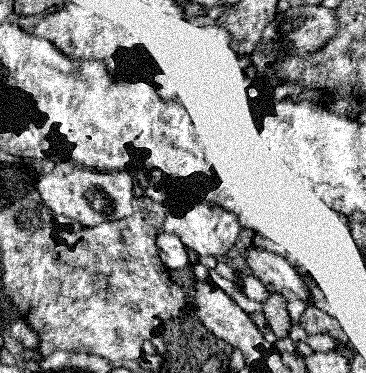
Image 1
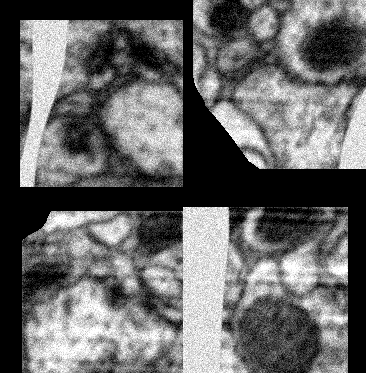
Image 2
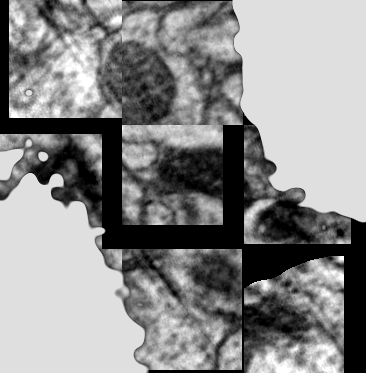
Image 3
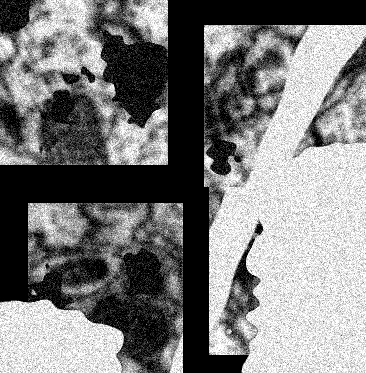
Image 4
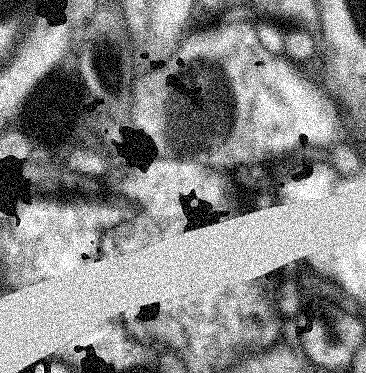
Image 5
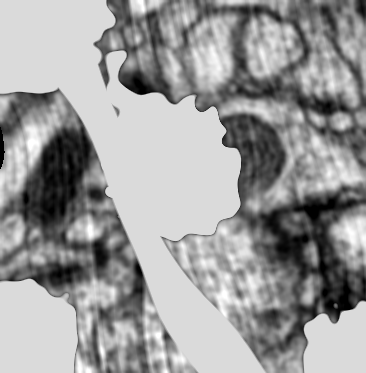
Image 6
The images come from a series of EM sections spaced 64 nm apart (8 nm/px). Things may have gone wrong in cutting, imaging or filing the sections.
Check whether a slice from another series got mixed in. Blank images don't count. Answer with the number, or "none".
1

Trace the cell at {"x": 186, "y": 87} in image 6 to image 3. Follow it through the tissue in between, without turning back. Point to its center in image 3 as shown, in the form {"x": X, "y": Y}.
{"x": 173, "y": 25}

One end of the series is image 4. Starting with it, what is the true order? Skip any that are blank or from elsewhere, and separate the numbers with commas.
4, 5, 6, 3, 2

